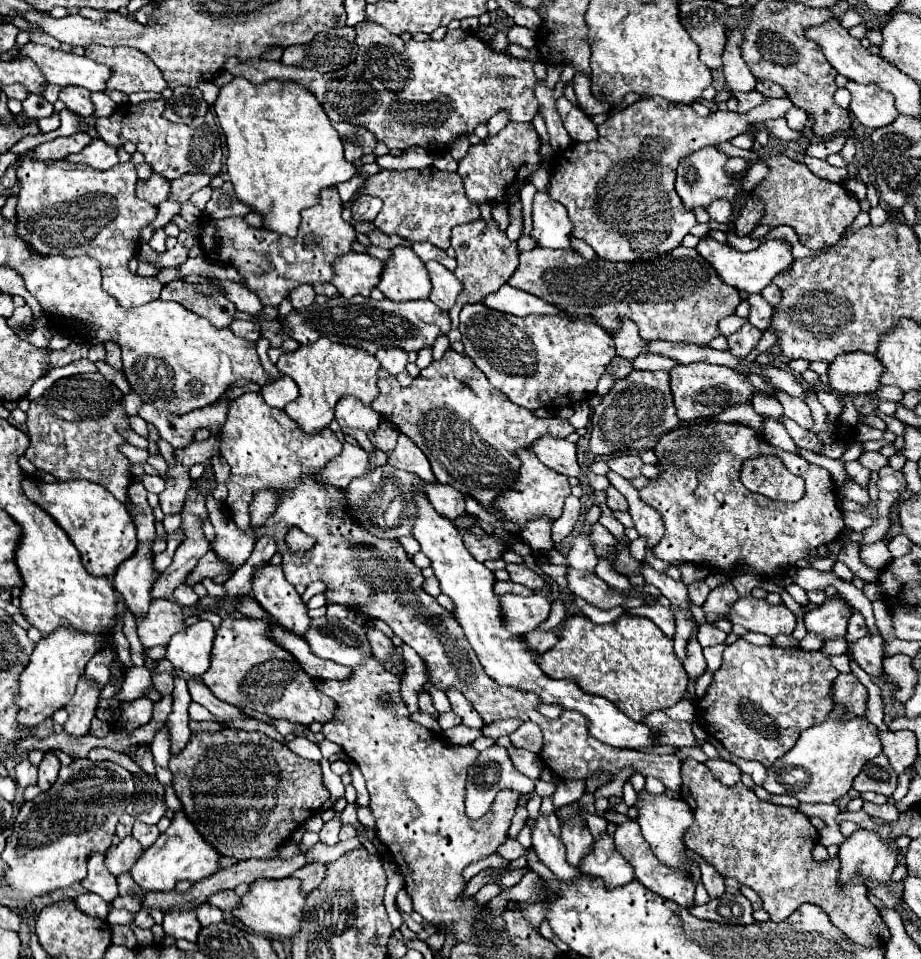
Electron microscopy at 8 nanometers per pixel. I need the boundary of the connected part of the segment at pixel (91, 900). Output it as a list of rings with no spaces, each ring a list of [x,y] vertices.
[[[84,893],[84,895],[78,895],[74,899],[76,907],[80,911],[84,911],[86,915],[92,915],[92,917],[100,917],[100,919],[106,919],[108,915],[108,903],[98,899],[98,895],[92,895],[92,893]]]

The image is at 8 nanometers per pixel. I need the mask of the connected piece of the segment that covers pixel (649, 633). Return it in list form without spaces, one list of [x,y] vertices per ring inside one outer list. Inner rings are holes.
[[[572,615],[560,631],[556,647],[540,659],[540,669],[552,679],[572,679],[584,693],[610,699],[630,719],[642,723],[652,711],[666,711],[686,693],[688,673],[672,651],[672,641],[644,617],[622,615],[608,625],[594,625]]]

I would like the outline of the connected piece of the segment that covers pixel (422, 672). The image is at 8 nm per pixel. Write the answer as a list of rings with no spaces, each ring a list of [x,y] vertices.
[[[404,645],[402,651],[404,651],[406,669],[404,669],[402,677],[400,677],[400,697],[402,697],[404,705],[408,707],[408,711],[416,713],[418,711],[418,693],[428,687],[426,665],[416,655],[416,651],[412,651],[408,645]]]

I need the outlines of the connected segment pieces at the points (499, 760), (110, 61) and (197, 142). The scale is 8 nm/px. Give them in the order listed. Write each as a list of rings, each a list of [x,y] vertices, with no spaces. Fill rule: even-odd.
[[[490,747],[486,751],[480,753],[478,757],[478,763],[474,763],[474,767],[470,767],[468,771],[468,783],[466,783],[466,813],[470,815],[470,819],[478,819],[482,817],[490,807],[490,803],[494,801],[496,793],[500,789],[514,789],[518,791],[520,795],[530,795],[534,791],[534,781],[526,775],[522,775],[510,761],[508,757],[508,751],[504,747]],[[482,809],[482,811],[478,811]]]
[[[90,43],[84,55],[96,63],[104,63],[110,67],[112,73],[106,83],[108,89],[130,95],[136,91],[162,93],[168,87],[152,59],[148,59],[134,47],[104,47]]]
[[[156,99],[156,101],[142,101],[138,105],[130,103],[118,105],[110,117],[100,119],[96,123],[96,131],[100,139],[106,141],[110,147],[122,147],[124,143],[132,141],[144,155],[146,163],[154,169],[154,173],[170,181],[184,173],[194,171],[218,173],[222,165],[222,149],[212,109],[208,109],[208,115],[196,117],[190,125],[174,125],[162,115],[164,103],[166,103],[164,99]]]

